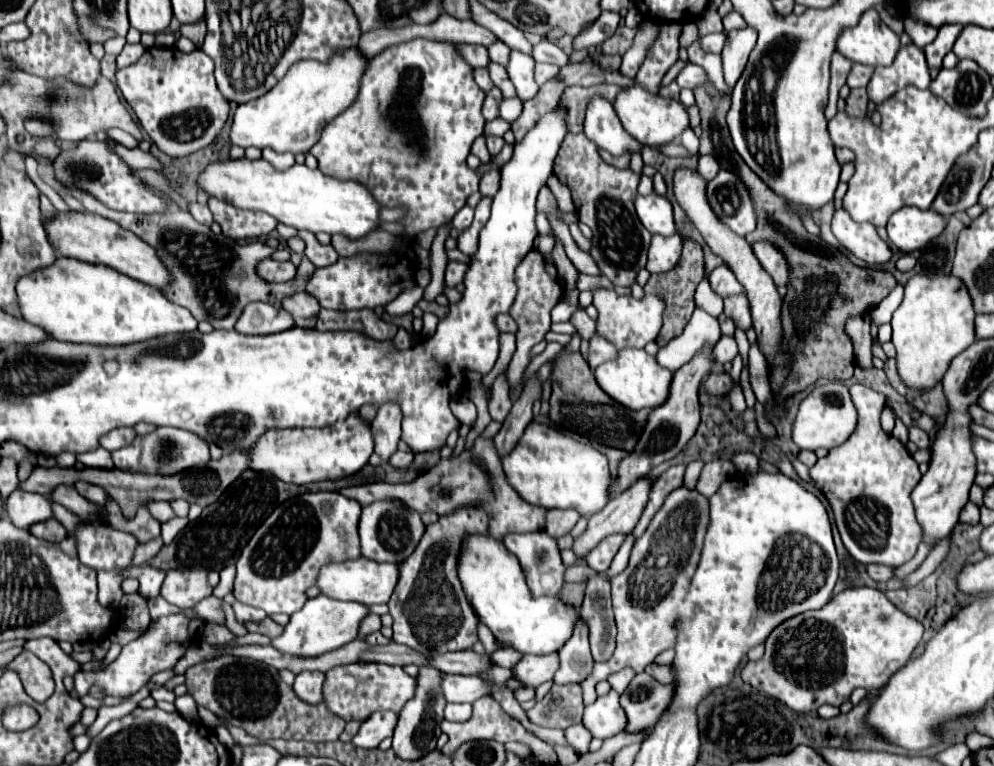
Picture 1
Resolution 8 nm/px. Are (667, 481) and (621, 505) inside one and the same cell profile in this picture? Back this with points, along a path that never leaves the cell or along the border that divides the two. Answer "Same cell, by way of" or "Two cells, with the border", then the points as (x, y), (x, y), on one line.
Two cells, with the border (632, 533), (648, 505), (653, 488), (653, 479)

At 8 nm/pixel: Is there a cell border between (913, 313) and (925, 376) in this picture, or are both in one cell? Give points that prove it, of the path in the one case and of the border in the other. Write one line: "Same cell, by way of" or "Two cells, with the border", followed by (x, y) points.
Same cell, by way of (916, 345)

